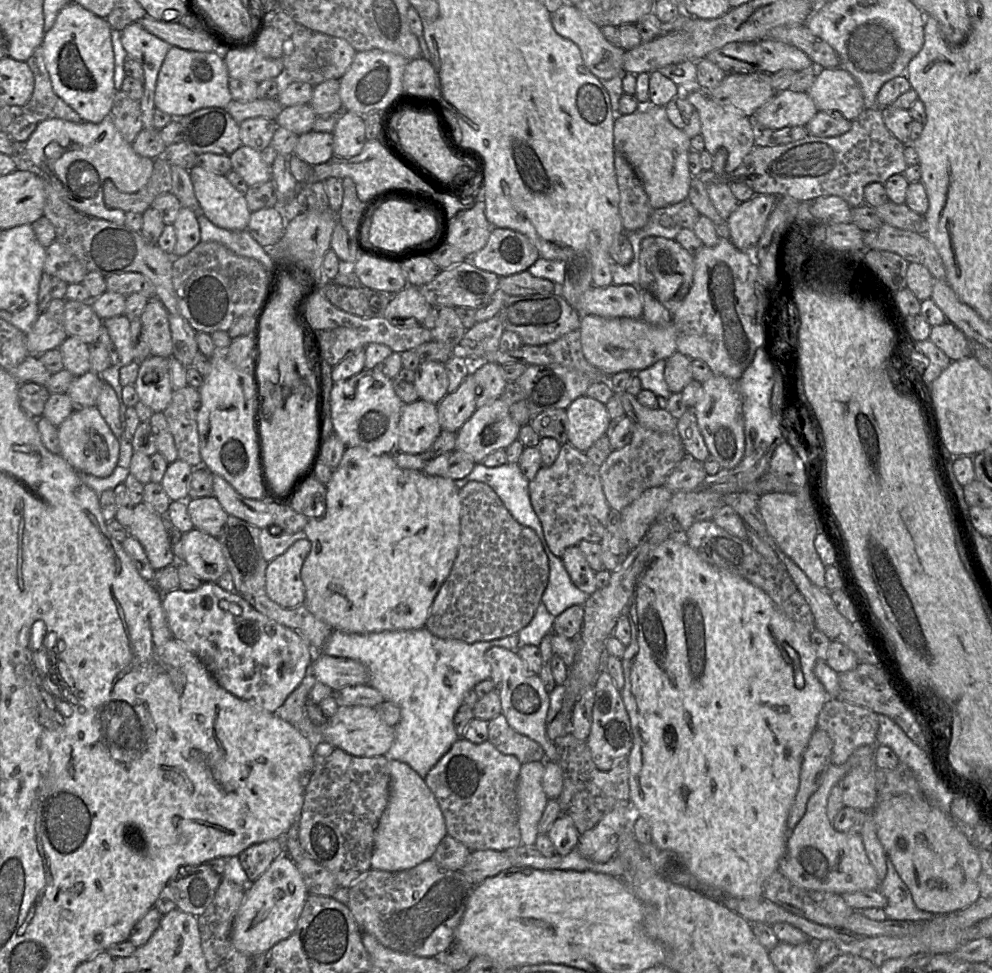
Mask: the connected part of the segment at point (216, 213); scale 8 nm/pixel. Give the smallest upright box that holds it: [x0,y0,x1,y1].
[189,165,251,230]

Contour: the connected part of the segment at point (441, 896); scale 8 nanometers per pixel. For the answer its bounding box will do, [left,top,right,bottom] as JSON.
[349,859,472,957]

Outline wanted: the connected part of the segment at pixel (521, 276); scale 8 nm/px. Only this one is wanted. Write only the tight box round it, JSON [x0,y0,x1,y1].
[498,271,559,296]

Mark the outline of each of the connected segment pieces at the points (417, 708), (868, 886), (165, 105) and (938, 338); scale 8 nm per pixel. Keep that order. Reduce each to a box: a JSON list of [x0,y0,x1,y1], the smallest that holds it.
[[319,626,518,780],[778,745,880,895],[155,46,232,117],[928,321,971,361]]

